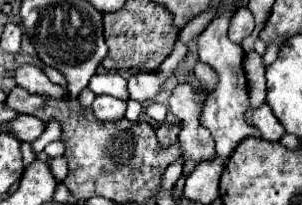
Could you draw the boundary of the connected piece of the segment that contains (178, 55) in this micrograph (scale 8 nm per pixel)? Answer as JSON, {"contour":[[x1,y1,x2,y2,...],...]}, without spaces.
{"contour":[[177,42,173,52,167,56,167,60,163,60,163,64,159,66,159,70,155,72,137,72,131,74,129,82,129,98,141,102,141,104,149,104,163,88,163,84,175,74,175,68,187,58,187,48,185,44]]}

